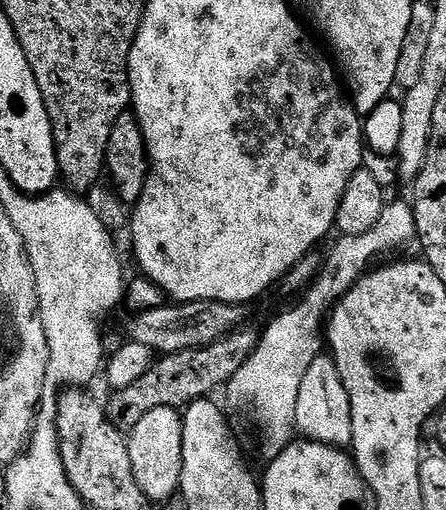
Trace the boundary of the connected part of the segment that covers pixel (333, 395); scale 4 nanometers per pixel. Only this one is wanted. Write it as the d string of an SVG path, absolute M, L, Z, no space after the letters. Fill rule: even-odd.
M322 353L310 365L310 369L306 369L306 377L302 377L302 385L298 389L298 409L294 409L294 417L297 432L303 438L331 447L351 448L350 393L346 393L346 385L342 385L342 377L331 354Z

